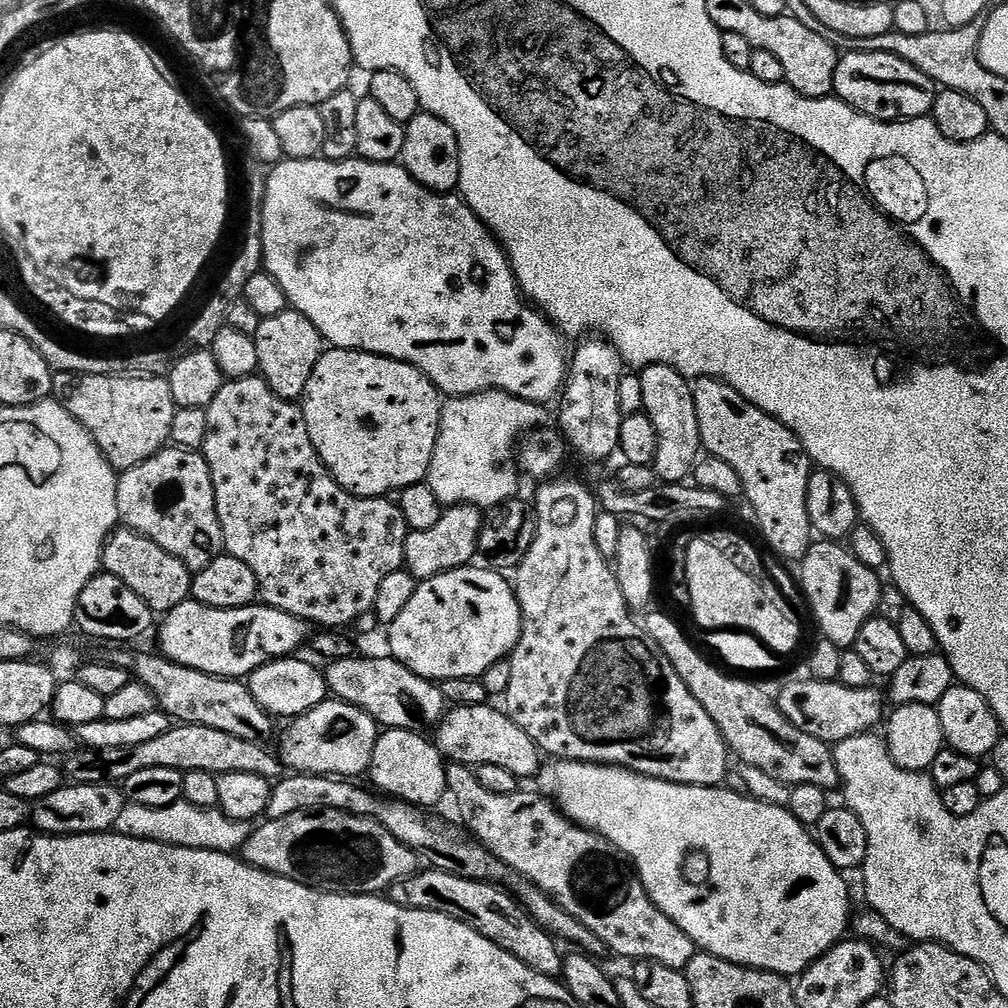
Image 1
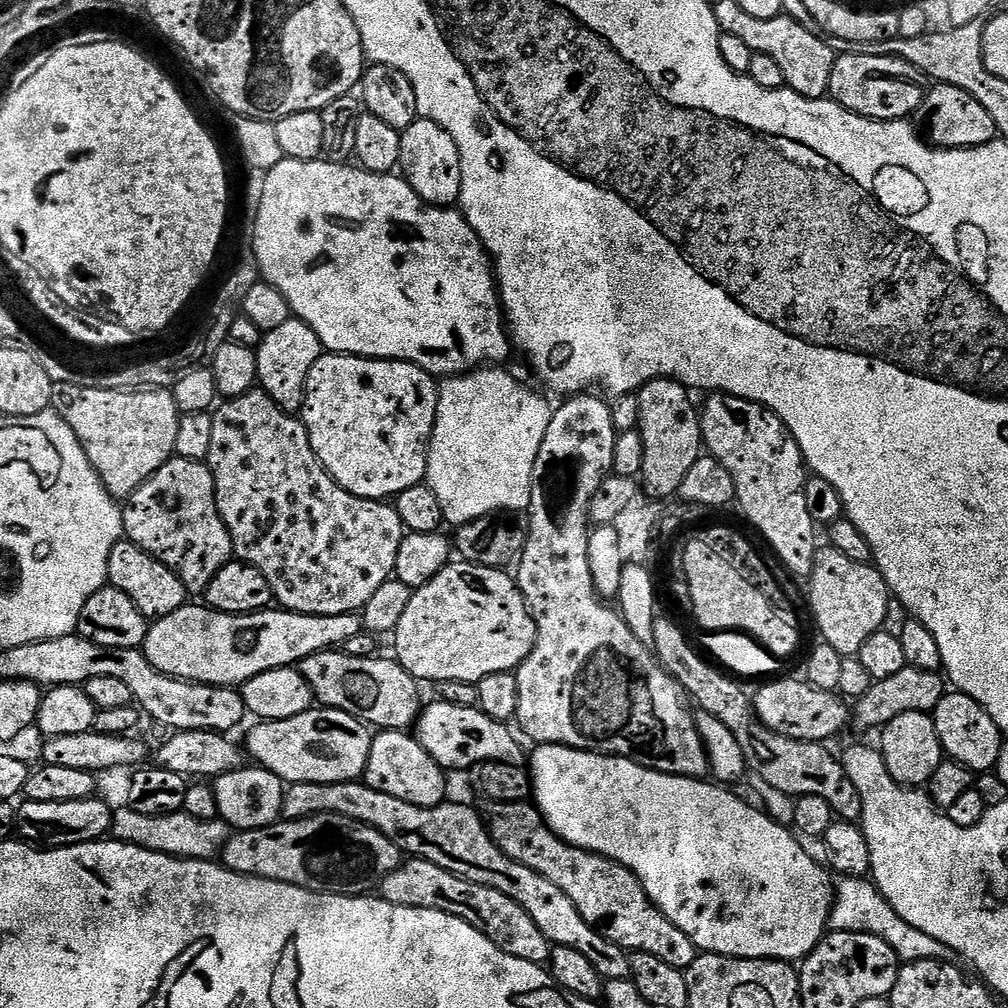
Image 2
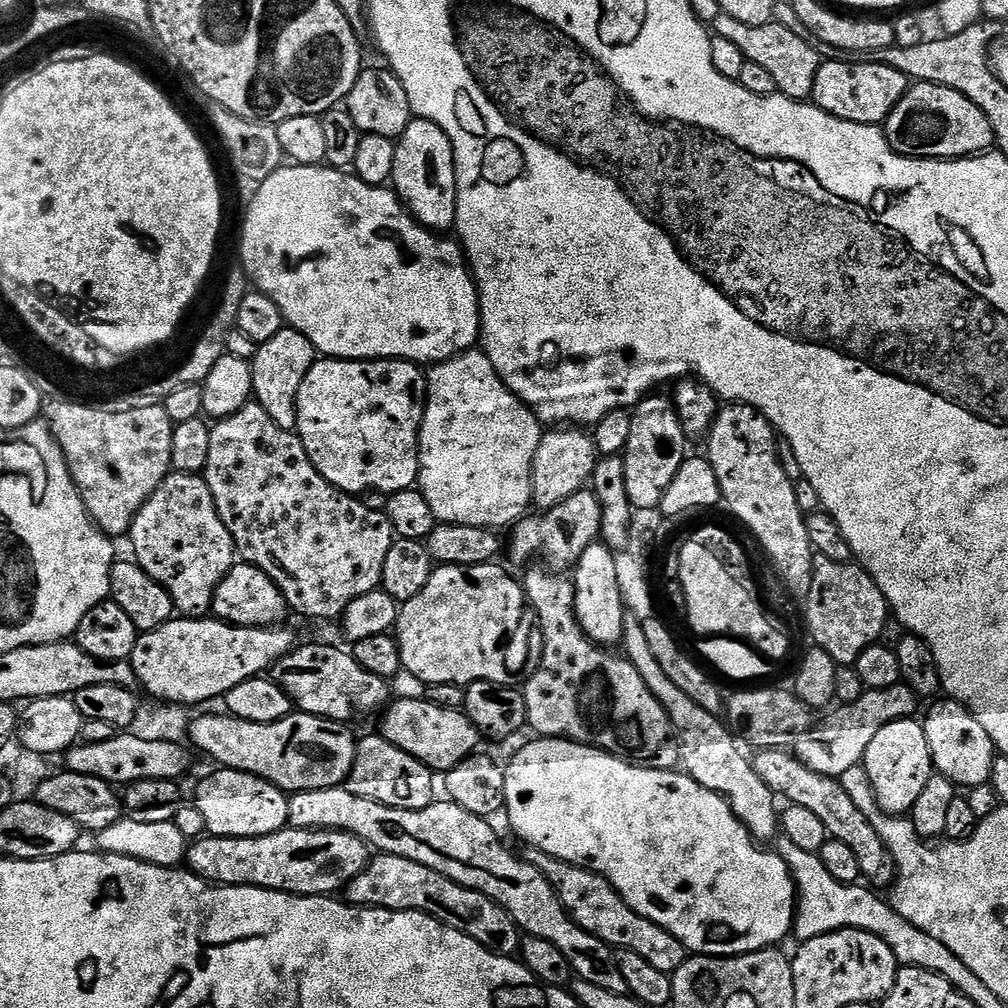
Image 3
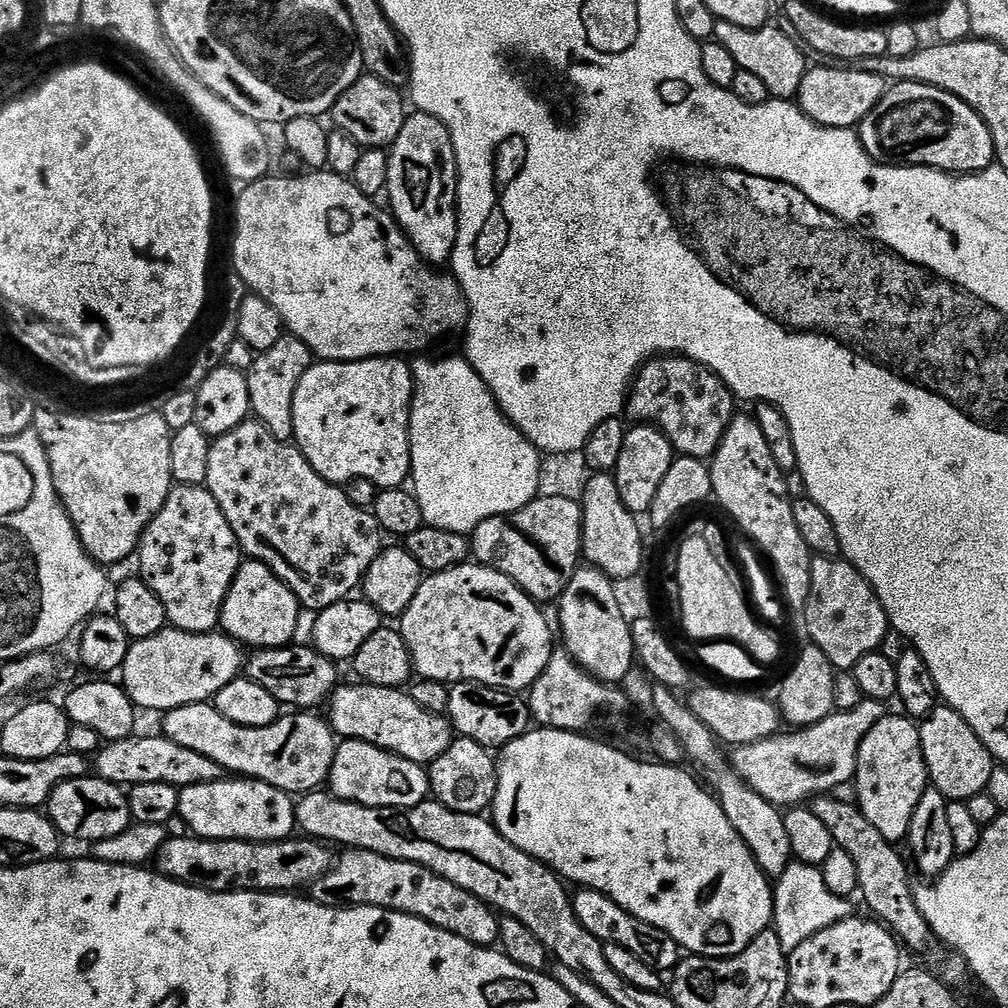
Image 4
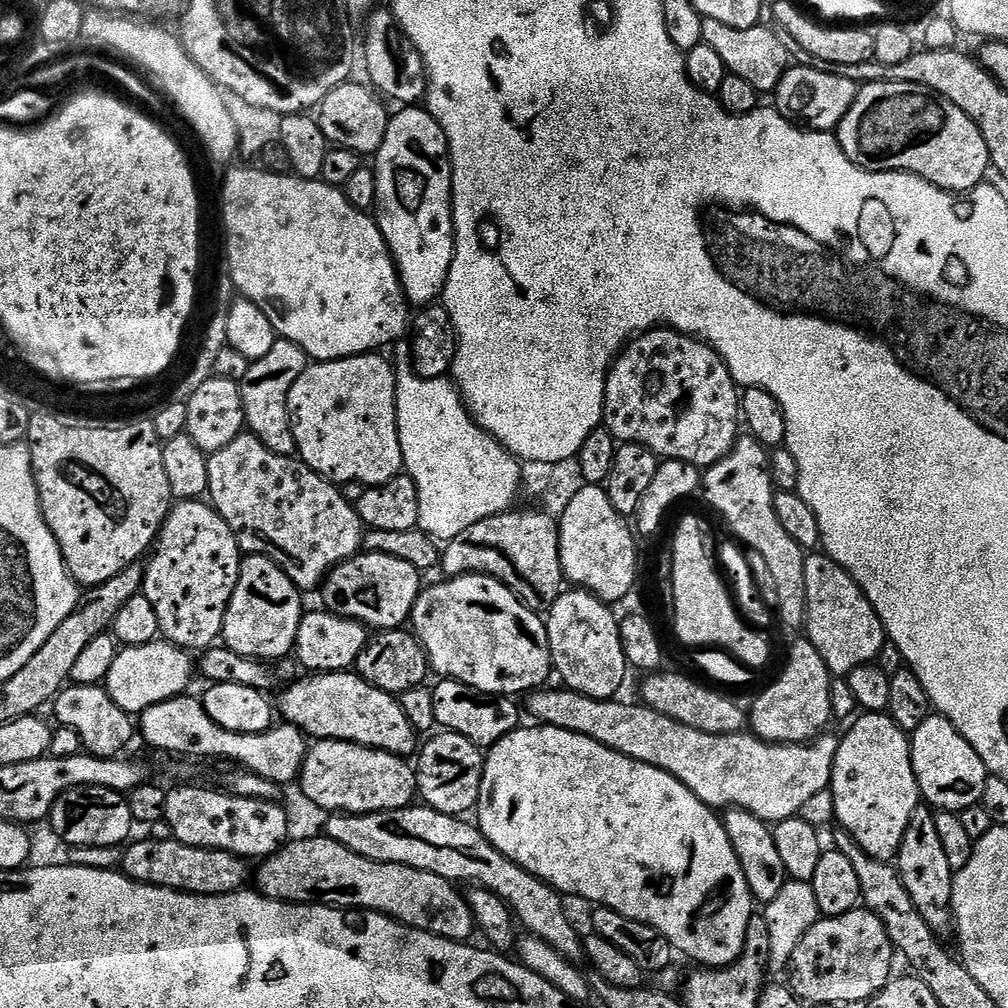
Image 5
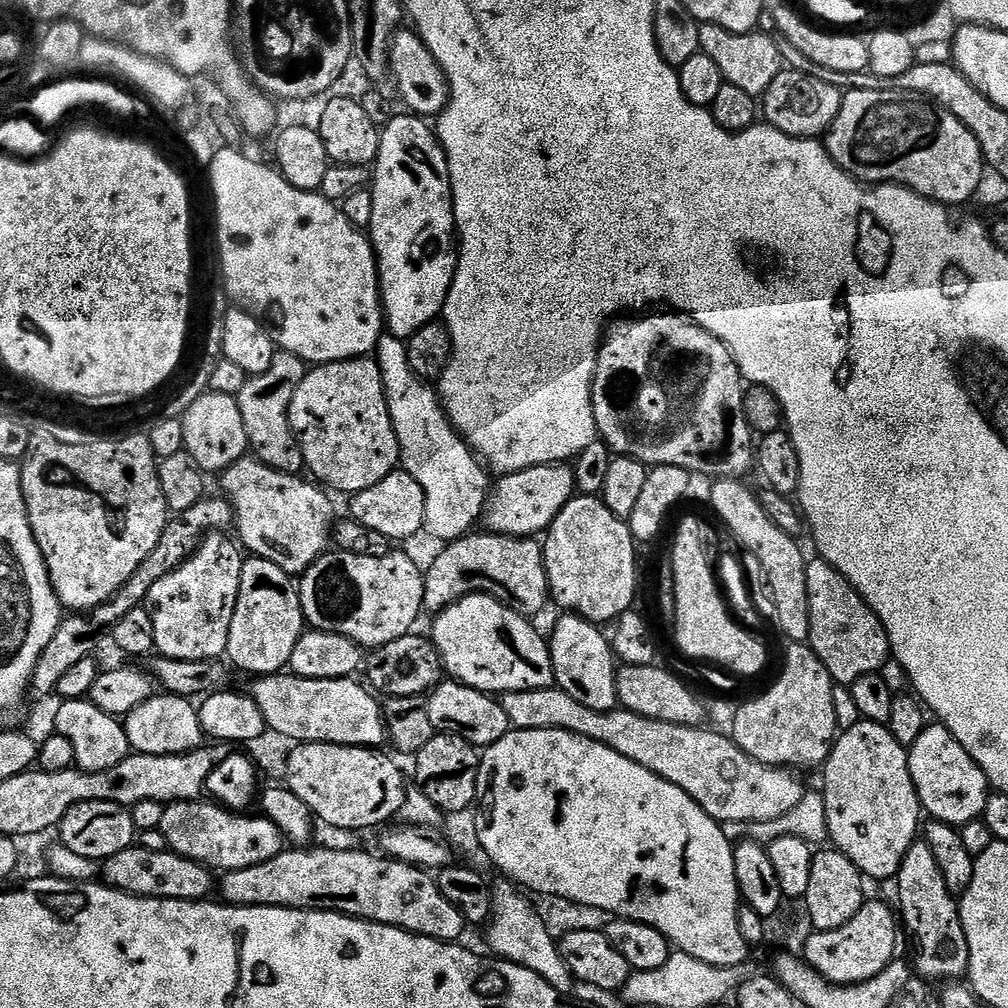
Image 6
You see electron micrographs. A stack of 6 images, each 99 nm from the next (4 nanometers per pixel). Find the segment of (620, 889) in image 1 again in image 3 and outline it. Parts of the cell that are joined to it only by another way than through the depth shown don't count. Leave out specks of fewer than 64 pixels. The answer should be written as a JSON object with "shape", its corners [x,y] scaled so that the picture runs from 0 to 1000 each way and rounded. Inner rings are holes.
{"shape":[[[532,841],[523,842],[522,852],[524,856],[529,857],[546,875],[546,879],[552,884],[554,891],[560,896],[560,901],[566,907],[567,914],[573,919],[577,919],[577,923],[589,927],[589,931],[601,935],[609,942],[620,940],[629,946],[637,946],[637,950],[641,950],[645,954],[645,958],[649,958],[652,962],[657,962],[664,966],[671,964],[673,958],[679,956],[681,951],[679,937],[673,935],[673,931],[669,931],[669,927],[665,927],[657,919],[645,915],[640,909],[629,904],[629,902],[615,890],[613,883],[609,881],[601,870],[593,868],[592,865],[586,865],[584,861],[569,859],[565,855],[558,855],[546,847],[535,845]]]}

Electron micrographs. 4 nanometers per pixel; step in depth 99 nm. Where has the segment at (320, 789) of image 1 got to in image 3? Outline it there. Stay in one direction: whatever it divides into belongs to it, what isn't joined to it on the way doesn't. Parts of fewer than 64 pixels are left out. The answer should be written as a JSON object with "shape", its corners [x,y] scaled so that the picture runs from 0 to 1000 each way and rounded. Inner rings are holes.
{"shape":[[[338,780],[335,782],[320,782],[319,784],[300,784],[299,786],[291,786],[286,790],[286,815],[289,820],[292,821],[326,821],[327,823],[339,823],[340,825],[346,825],[351,827],[355,831],[359,831],[362,837],[368,839],[374,846],[388,847],[390,849],[398,849],[399,851],[407,851],[411,855],[419,855],[423,859],[427,859],[431,863],[435,863],[442,871],[446,871],[452,877],[457,877],[463,881],[469,881],[474,883],[478,887],[482,887],[490,895],[494,895],[497,901],[501,901],[503,905],[510,911],[513,921],[517,926],[533,929],[534,931],[542,931],[542,935],[550,935],[550,938],[554,938],[554,942],[558,942],[558,946],[562,946],[562,954],[565,954],[568,965],[574,971],[585,974],[589,978],[597,978],[597,982],[605,982],[609,986],[614,988],[624,987],[623,979],[621,978],[621,970],[617,970],[617,966],[611,960],[611,954],[609,951],[609,941],[601,935],[597,935],[593,931],[589,931],[589,927],[585,927],[581,923],[577,923],[577,919],[573,919],[567,914],[567,909],[560,901],[560,896],[554,891],[554,887],[546,879],[546,875],[536,866],[529,857],[524,856],[523,852],[511,849],[502,838],[496,834],[496,829],[487,821],[485,814],[481,811],[474,808],[466,808],[466,804],[458,804],[458,800],[448,797],[443,792],[434,793],[427,800],[423,800],[419,804],[399,804],[398,802],[388,802],[382,798],[376,798],[371,796],[367,792],[355,792],[355,788],[347,788],[347,784],[344,780]]]}

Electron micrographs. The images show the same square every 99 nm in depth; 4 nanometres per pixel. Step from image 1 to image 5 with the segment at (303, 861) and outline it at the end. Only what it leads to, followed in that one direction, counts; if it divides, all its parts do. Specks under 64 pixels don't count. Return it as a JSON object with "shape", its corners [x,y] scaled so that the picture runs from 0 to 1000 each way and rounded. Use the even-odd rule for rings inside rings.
{"shape":[[[143,831],[140,837],[128,836],[121,847],[121,864],[138,877],[157,879],[174,885],[188,885],[193,889],[227,889],[247,876],[248,860],[245,852],[220,843],[204,843],[185,839],[172,832],[153,834]]]}

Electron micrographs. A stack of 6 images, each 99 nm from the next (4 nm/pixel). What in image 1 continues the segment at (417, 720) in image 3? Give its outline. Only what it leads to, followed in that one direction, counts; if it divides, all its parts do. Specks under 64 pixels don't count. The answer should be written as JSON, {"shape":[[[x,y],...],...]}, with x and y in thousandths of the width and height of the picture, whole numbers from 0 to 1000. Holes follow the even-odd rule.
{"shape":[[[487,697],[449,701],[431,726],[431,737],[441,755],[465,760],[498,760],[514,772],[528,770],[536,762],[538,747],[526,728],[514,721],[503,705],[487,702]]]}

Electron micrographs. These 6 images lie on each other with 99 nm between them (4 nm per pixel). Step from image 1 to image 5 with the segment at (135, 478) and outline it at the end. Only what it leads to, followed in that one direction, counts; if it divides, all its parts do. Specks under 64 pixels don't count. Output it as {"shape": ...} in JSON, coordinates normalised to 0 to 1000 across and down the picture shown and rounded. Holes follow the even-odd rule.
{"shape":[[[181,496],[172,499],[159,531],[155,533],[151,557],[142,564],[141,589],[157,609],[160,632],[176,643],[198,649],[211,642],[221,632],[222,614],[238,572],[240,549],[232,526],[219,514],[209,499],[202,496]]]}

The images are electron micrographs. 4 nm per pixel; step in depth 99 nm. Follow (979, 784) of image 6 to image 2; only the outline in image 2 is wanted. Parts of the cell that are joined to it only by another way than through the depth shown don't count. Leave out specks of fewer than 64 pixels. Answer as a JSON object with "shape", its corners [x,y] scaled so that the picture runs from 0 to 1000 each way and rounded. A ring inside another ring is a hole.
{"shape":[[[941,686],[931,696],[928,706],[924,707],[925,715],[937,749],[945,758],[961,762],[965,768],[983,766],[988,761],[990,748],[994,741],[994,731],[986,712],[966,692],[956,687]]]}

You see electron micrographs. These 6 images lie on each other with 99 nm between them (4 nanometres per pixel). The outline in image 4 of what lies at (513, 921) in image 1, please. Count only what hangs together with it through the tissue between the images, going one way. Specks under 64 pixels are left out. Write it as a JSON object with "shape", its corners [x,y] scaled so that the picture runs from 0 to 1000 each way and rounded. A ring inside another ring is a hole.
{"shape":[[[346,841],[338,844],[332,850],[331,859],[317,873],[313,873],[308,878],[309,892],[316,897],[322,897],[328,901],[334,899],[356,899],[362,897],[368,901],[385,901],[388,905],[398,905],[404,909],[414,909],[431,919],[435,919],[439,925],[454,927],[454,931],[462,931],[462,935],[477,938],[488,938],[496,931],[497,910],[486,900],[484,894],[476,893],[470,887],[458,883],[450,875],[431,867],[423,859],[412,857],[406,853],[388,853],[367,843],[358,841]]]}

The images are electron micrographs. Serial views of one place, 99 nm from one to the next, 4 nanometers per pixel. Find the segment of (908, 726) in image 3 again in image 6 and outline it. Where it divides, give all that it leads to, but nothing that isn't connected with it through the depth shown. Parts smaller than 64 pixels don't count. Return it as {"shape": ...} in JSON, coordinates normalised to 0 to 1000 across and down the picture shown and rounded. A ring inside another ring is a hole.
{"shape":[[[854,713],[853,717],[836,723],[829,731],[829,737],[825,739],[825,747],[821,749],[821,754],[815,759],[815,767],[817,766],[817,779],[815,785],[817,787],[817,795],[819,796],[819,815],[821,816],[821,833],[826,837],[828,844],[839,847],[839,851],[843,851],[843,855],[847,855],[847,859],[862,874],[865,873],[881,873],[884,874],[892,865],[893,860],[897,857],[897,852],[901,850],[901,844],[905,837],[910,836],[911,826],[915,821],[915,803],[913,801],[913,793],[909,787],[907,780],[907,772],[903,768],[903,760],[901,759],[901,743],[894,740],[891,732],[887,732],[887,728],[882,724],[880,718],[869,718],[865,714]]]}

